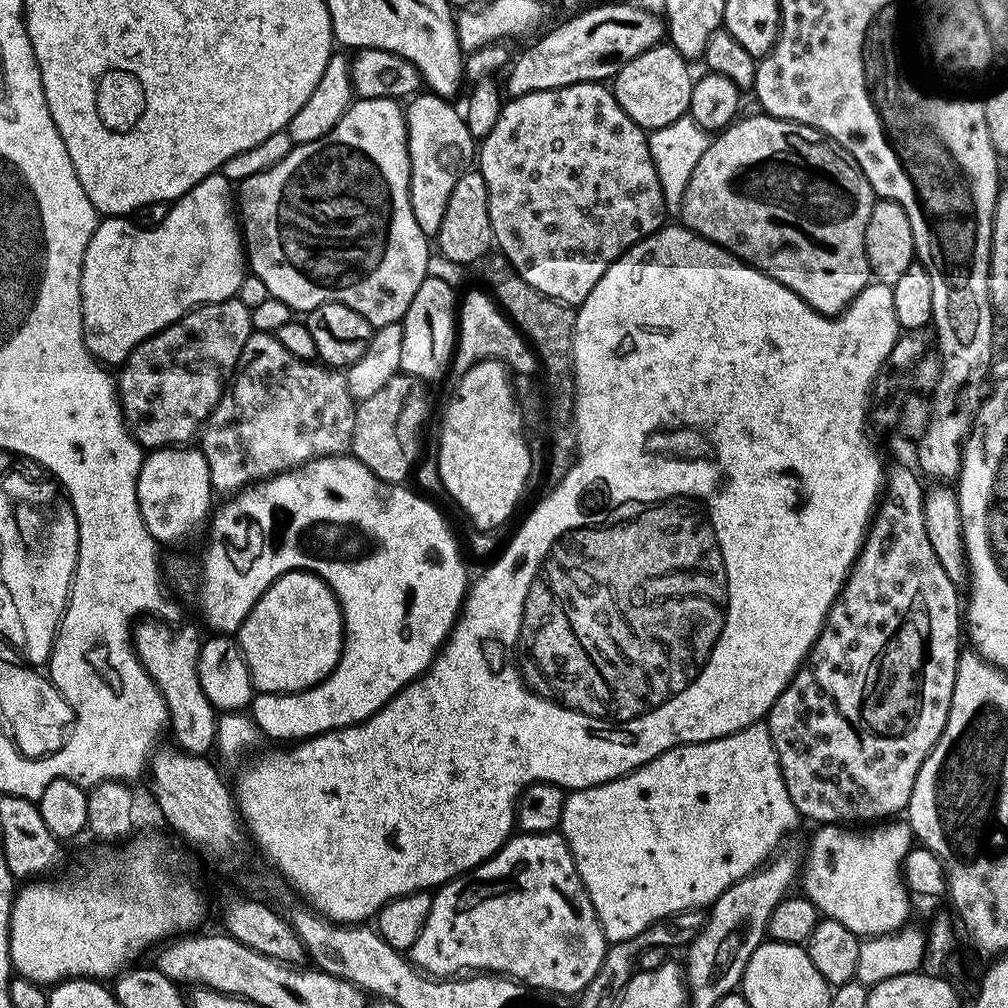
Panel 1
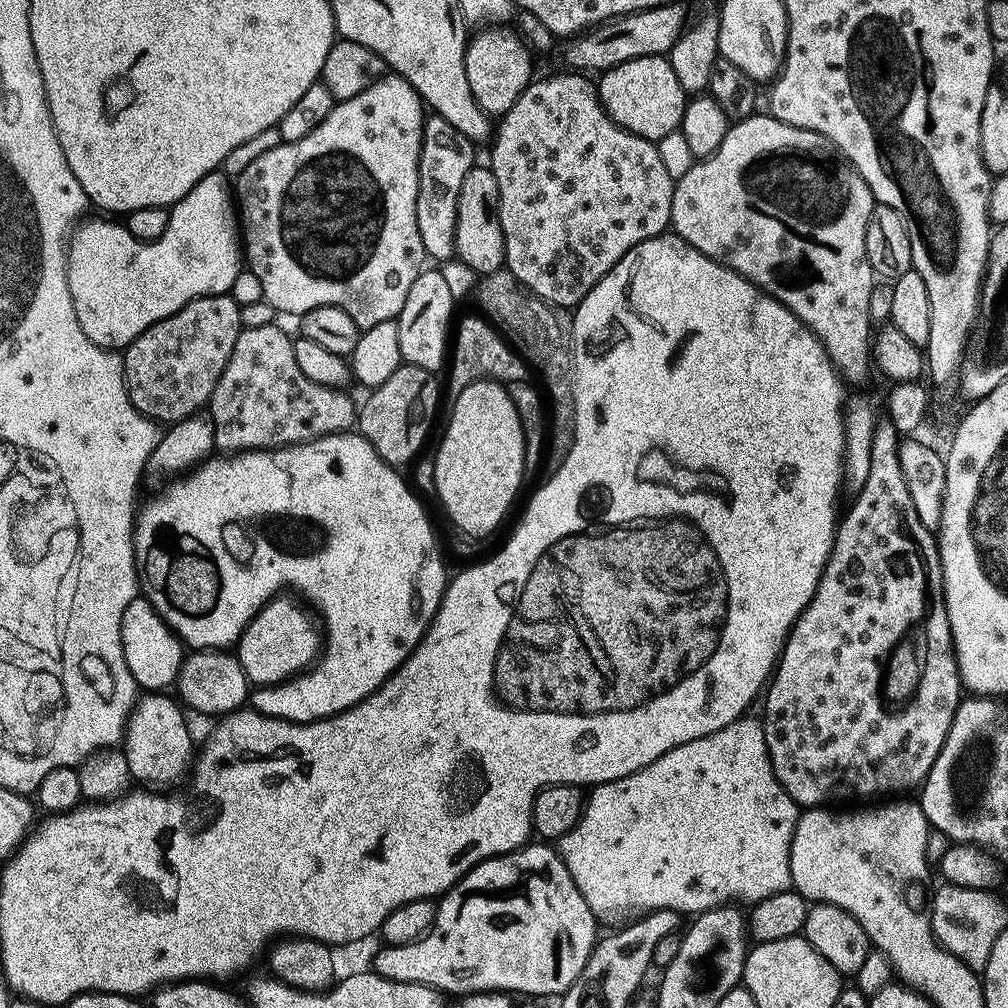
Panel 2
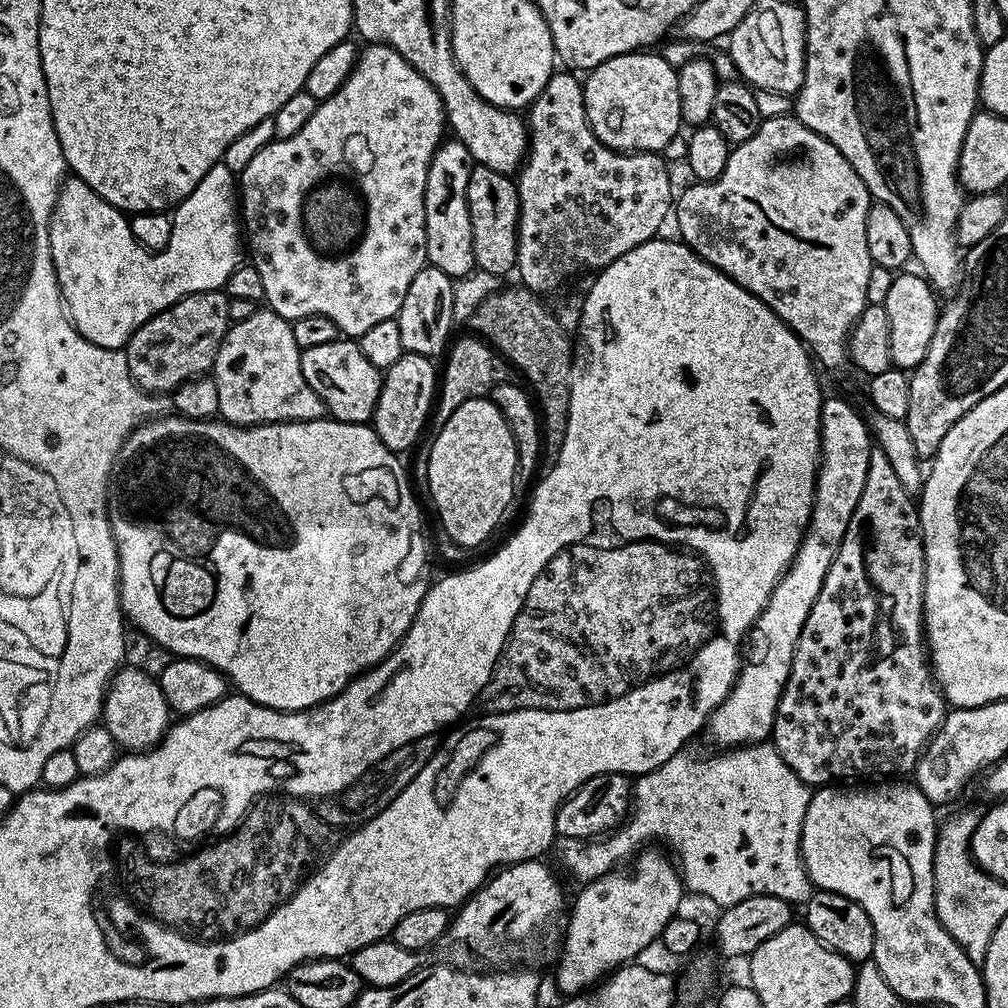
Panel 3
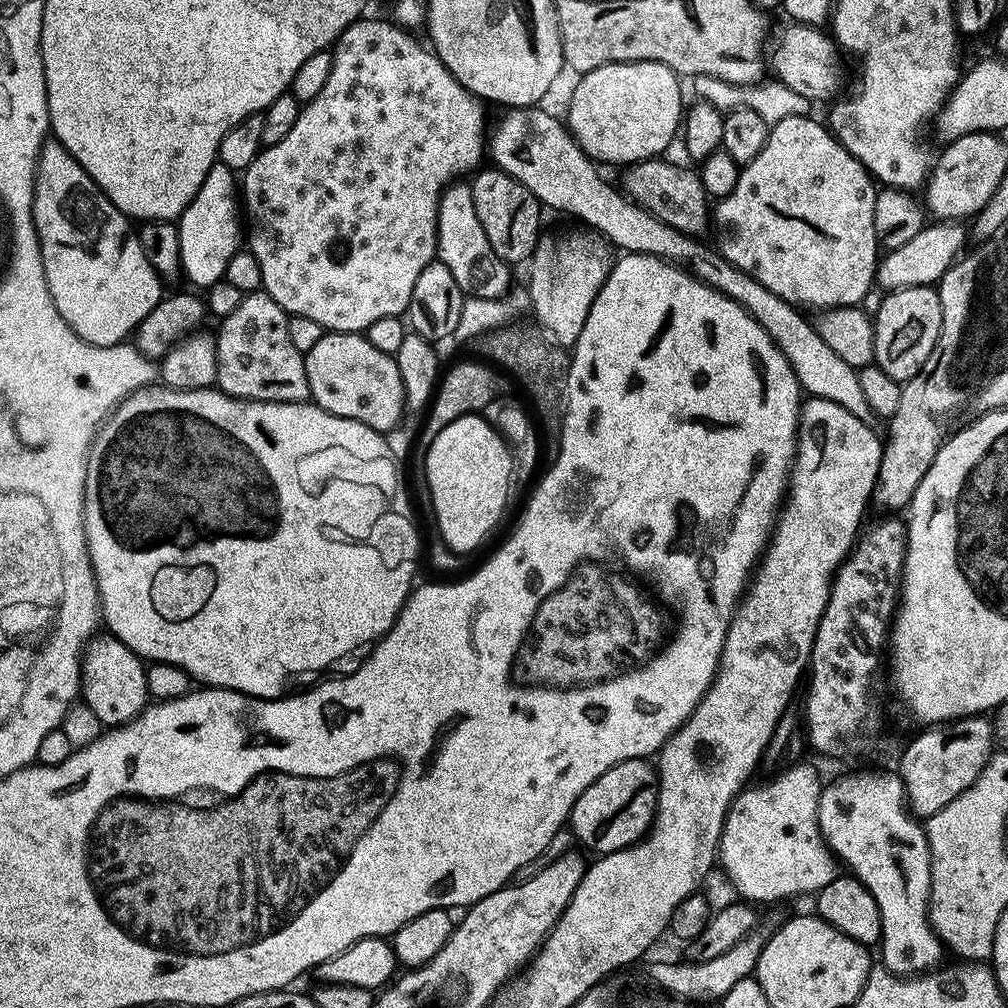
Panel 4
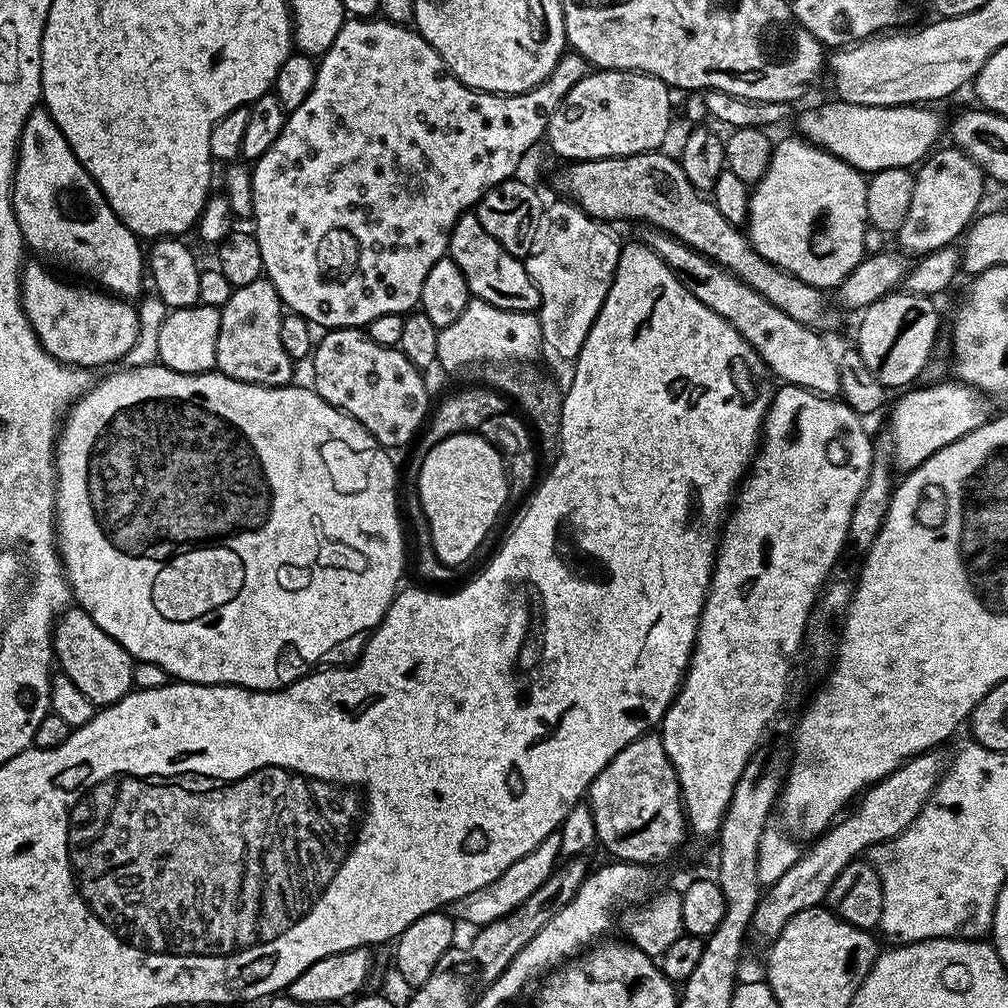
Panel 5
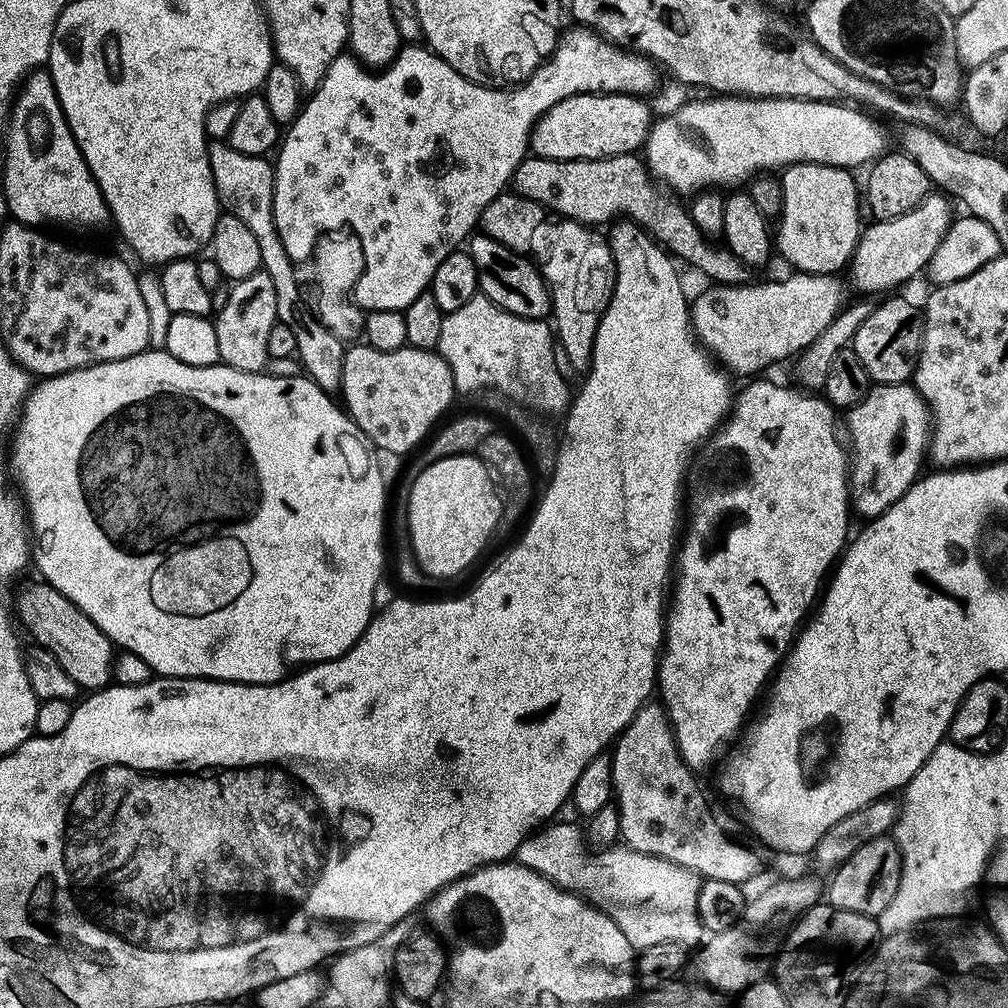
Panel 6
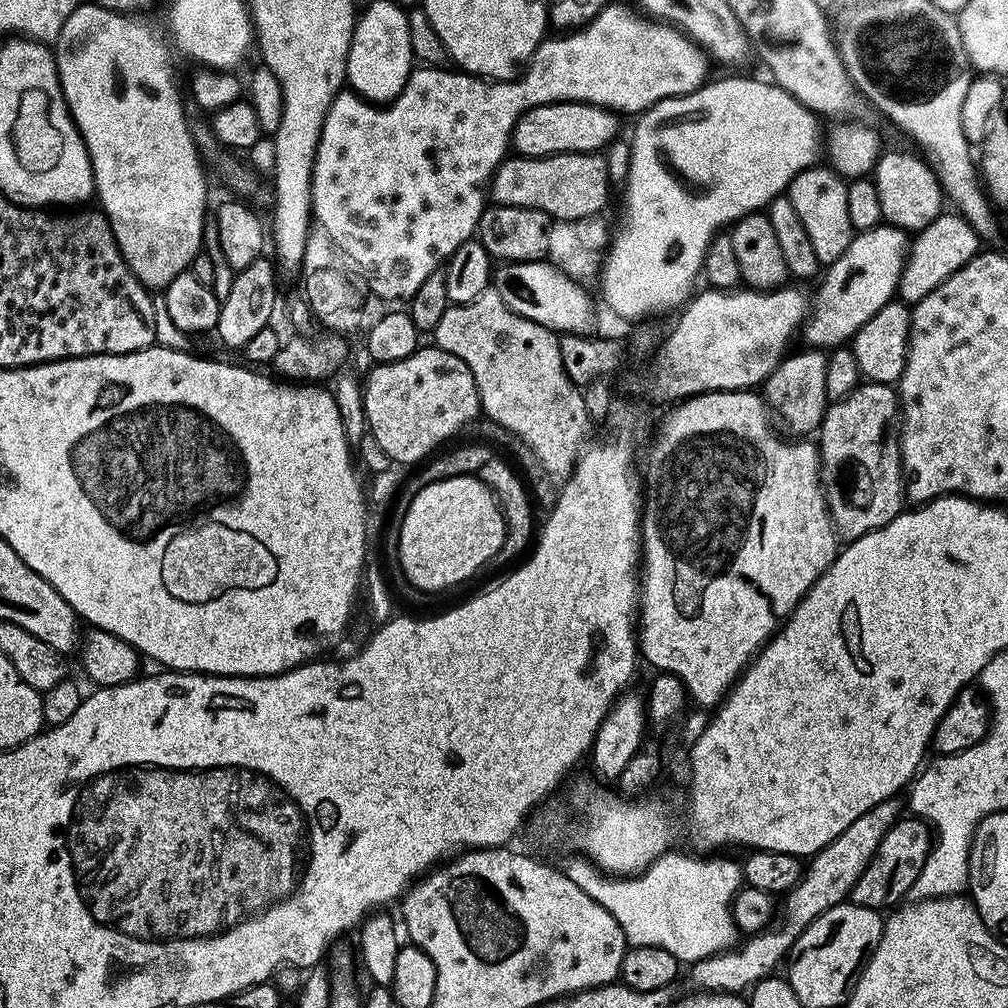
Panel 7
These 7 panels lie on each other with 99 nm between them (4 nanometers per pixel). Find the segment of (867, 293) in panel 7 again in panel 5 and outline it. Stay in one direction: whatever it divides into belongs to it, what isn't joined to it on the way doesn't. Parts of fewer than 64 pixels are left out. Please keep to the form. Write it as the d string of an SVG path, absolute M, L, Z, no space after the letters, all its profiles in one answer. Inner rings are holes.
M947 147L933 151L915 173L914 198L910 198L906 222L898 233L901 244L899 247L905 253L933 252L959 241L974 217L981 211L980 199L984 196L984 180L986 181L984 169L959 148Z

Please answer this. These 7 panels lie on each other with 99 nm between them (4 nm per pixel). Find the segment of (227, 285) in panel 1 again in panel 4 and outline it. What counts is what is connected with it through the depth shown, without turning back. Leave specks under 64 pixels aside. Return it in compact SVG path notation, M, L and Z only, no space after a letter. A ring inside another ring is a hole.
M55 138L45 139L44 145L40 148L40 156L36 159L36 182L32 185L32 217L36 233L40 239L40 253L42 254L46 282L60 317L68 323L70 330L79 340L84 340L93 348L115 348L116 345L125 343L135 333L137 326L146 318L146 314L150 314L150 310L154 310L154 306L158 306L158 302L165 295L166 289L163 288L165 285L162 283L161 276L154 270L154 266L150 266L144 248L140 244L139 235L134 231L134 228L132 232L131 226L133 227L133 225L130 223L129 217L112 205L108 196L90 178L90 174L86 174L86 170L82 170L80 163ZM219 162L211 170L200 187L200 193L178 217L180 233L180 267L192 284L201 284L207 290L212 284L224 279L224 271L242 244L242 208L238 203L238 176Z

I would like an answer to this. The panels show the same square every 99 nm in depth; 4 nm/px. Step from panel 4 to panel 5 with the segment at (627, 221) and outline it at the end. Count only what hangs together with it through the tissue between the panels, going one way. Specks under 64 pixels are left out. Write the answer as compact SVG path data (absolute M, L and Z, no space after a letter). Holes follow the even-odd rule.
M644 226L639 229L639 243L650 249L662 262L666 262L669 270L702 302L702 306L710 306L714 314L726 318L730 326L734 326L750 346L762 358L769 373L777 381L784 384L793 384L799 388L808 388L812 392L829 398L840 396L840 375L836 365L834 352L824 345L824 340L815 328L808 328L802 322L790 318L778 306L774 306L765 296L758 294L746 282L739 280L732 272L727 272L722 266L718 266L710 258L706 258L701 252L695 252L690 246L686 246L678 238L674 238L661 228Z

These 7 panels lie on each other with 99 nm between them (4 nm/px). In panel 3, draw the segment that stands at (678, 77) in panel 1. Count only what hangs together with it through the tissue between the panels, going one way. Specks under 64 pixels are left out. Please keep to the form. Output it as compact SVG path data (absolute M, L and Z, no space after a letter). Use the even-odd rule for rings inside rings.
M637 50L627 52L621 56L610 58L606 62L602 62L598 67L591 69L587 73L588 77L583 77L582 83L584 86L584 105L586 106L586 118L590 122L590 126L594 130L596 137L601 140L608 148L613 148L615 152L654 152L657 154L663 153L667 144L674 138L682 128L679 110L679 78L677 69L664 56L655 56L652 50Z

